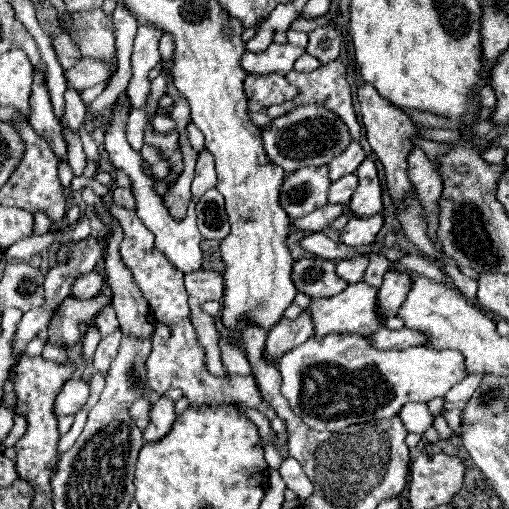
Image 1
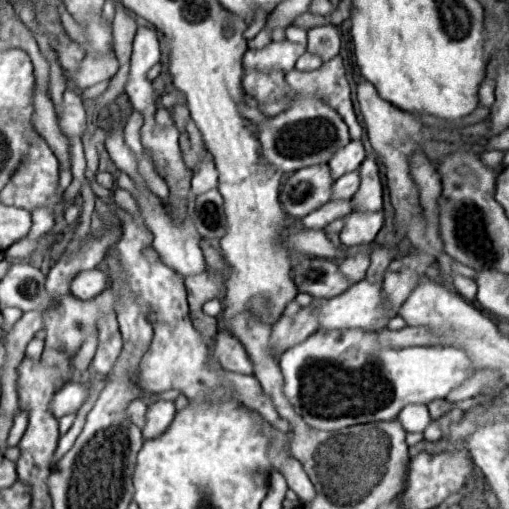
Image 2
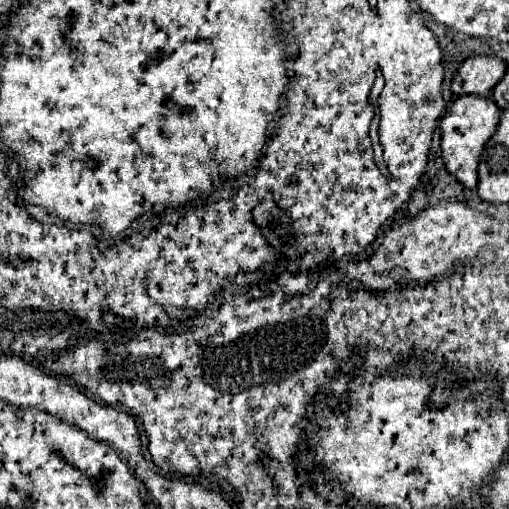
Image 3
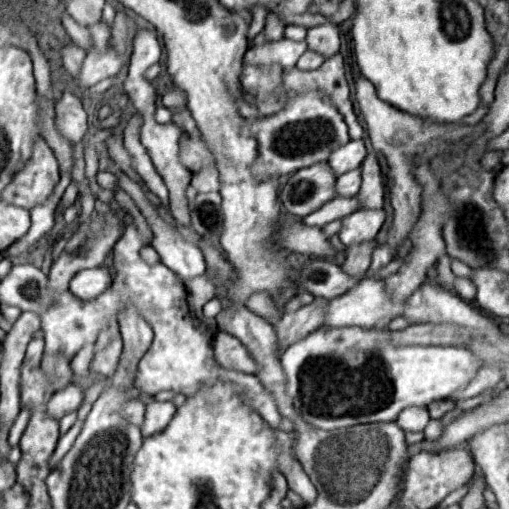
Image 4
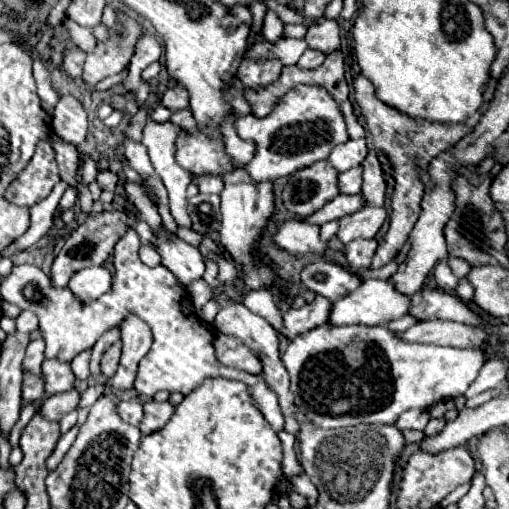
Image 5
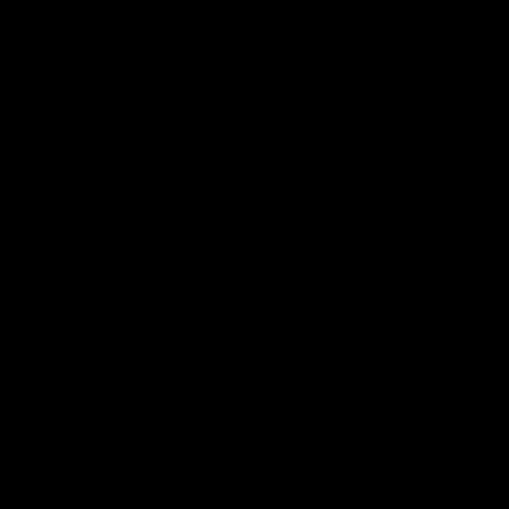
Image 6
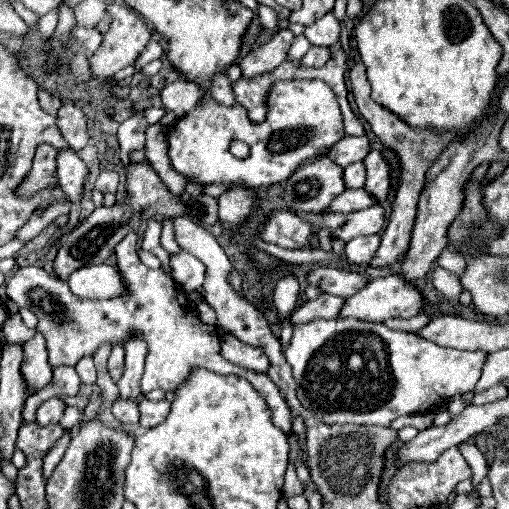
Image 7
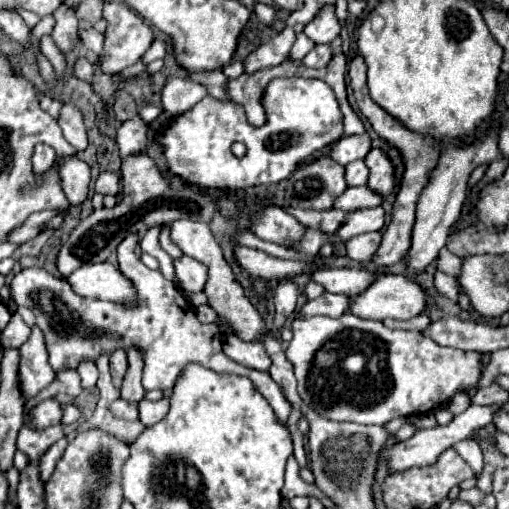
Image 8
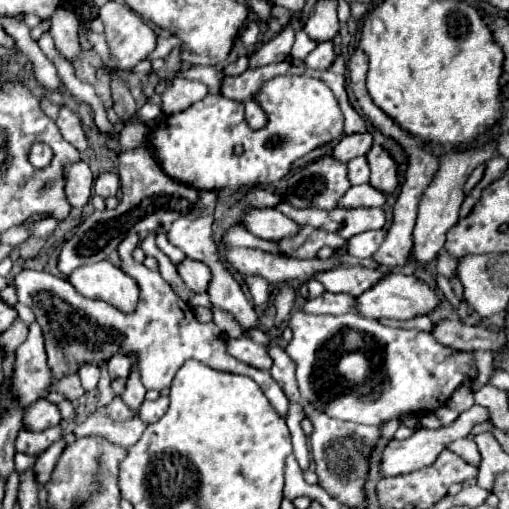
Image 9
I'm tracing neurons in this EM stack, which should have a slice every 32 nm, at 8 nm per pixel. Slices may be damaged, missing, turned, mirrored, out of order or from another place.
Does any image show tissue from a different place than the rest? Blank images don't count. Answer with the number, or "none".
3

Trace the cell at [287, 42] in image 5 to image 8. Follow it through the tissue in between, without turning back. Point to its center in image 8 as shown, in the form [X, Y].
[303, 46]

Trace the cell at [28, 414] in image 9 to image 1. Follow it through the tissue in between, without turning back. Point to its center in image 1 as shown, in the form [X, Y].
[77, 392]

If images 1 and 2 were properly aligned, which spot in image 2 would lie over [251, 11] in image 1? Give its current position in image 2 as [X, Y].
[251, 11]

